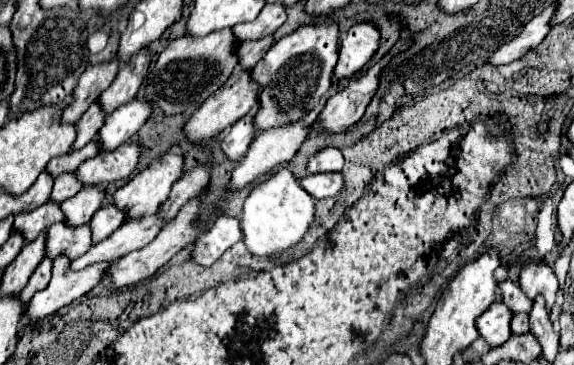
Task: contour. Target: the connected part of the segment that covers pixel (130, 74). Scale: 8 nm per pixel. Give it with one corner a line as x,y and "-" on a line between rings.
143,47
121,67
115,81
99,95
99,101
107,115
137,95
147,71
149,71
149,65
151,65
151,53
147,47

